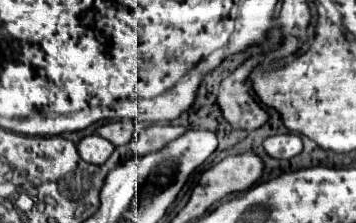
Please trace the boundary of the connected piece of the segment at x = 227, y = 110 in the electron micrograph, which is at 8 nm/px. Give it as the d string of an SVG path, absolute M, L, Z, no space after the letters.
M247 61L221 81L217 103L221 105L223 117L233 127L253 131L269 121L269 113L259 103L253 103L255 97L249 91L243 91L245 83L247 83Z

